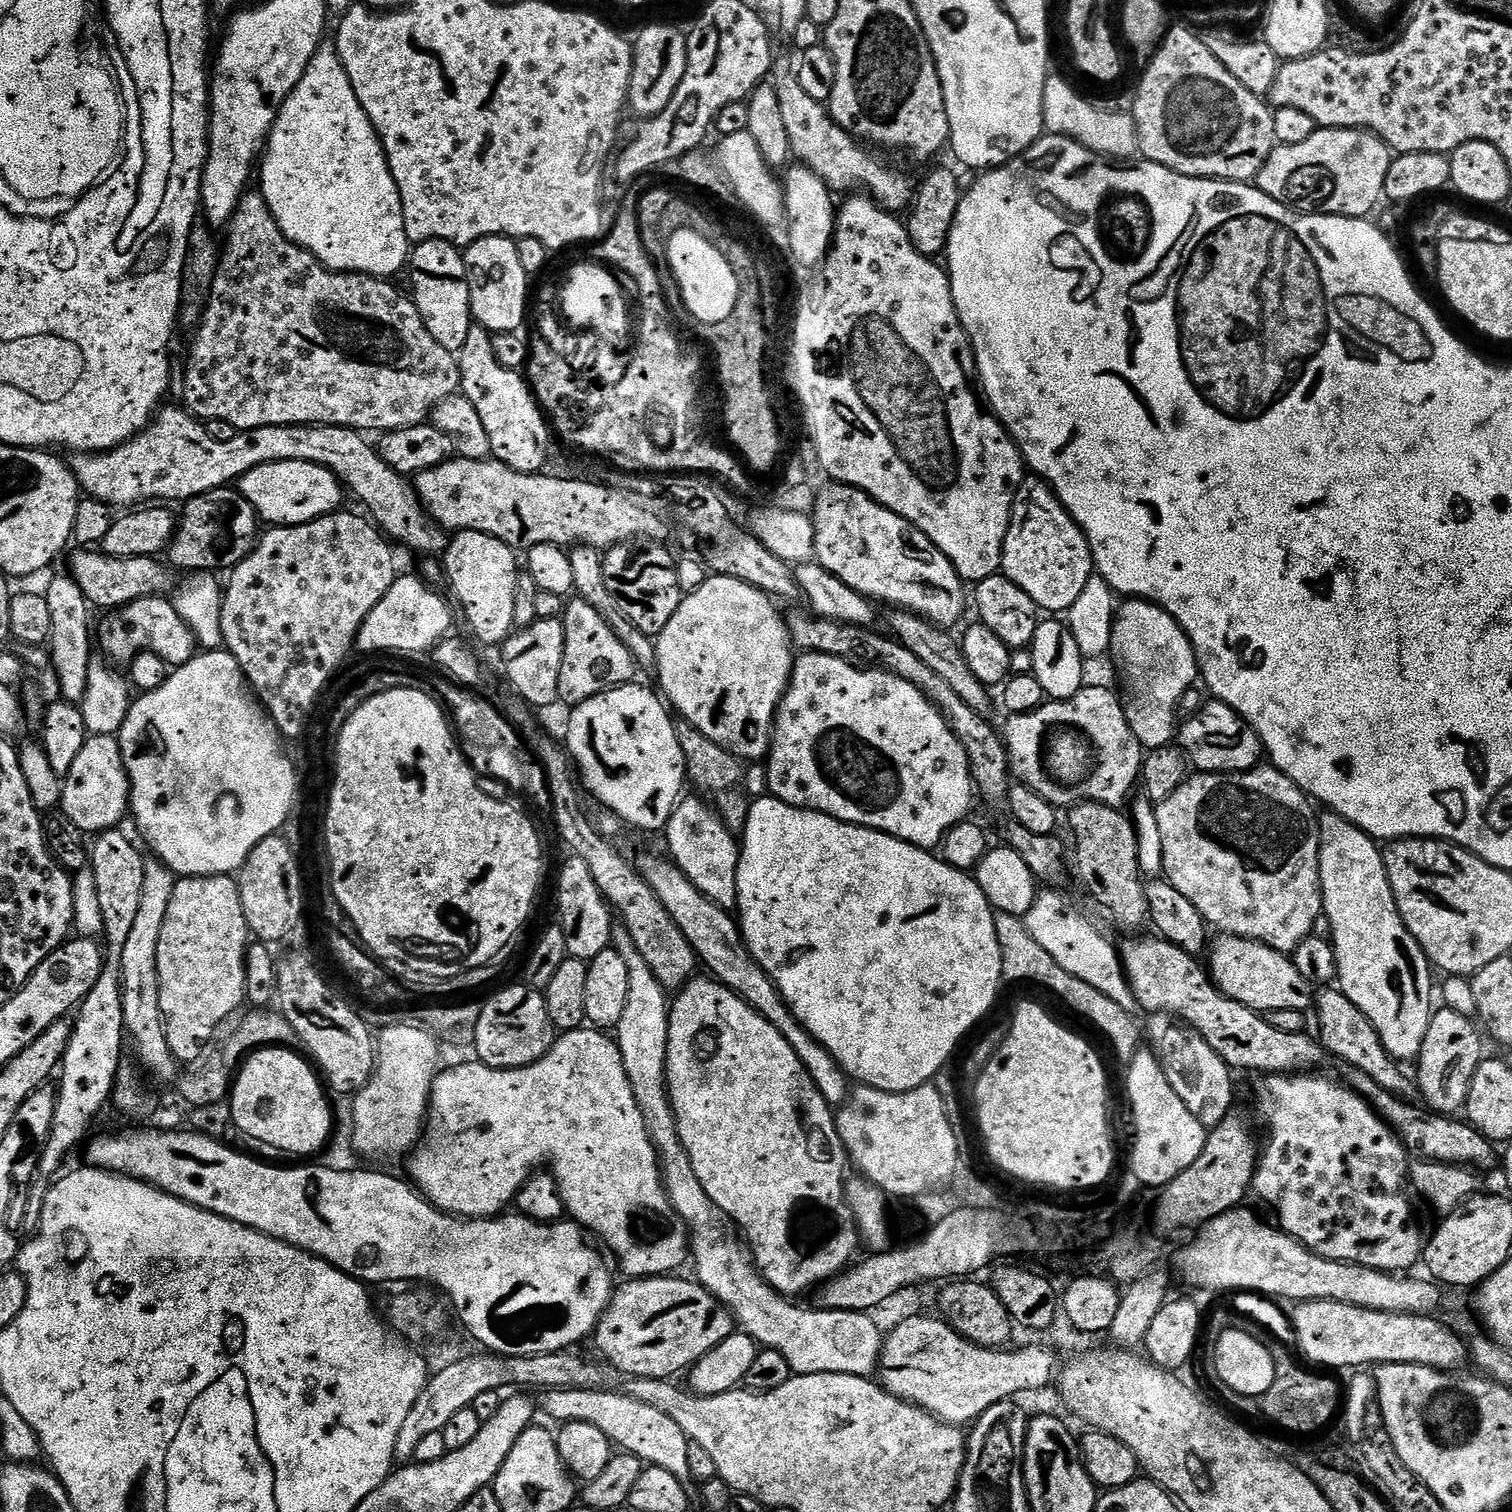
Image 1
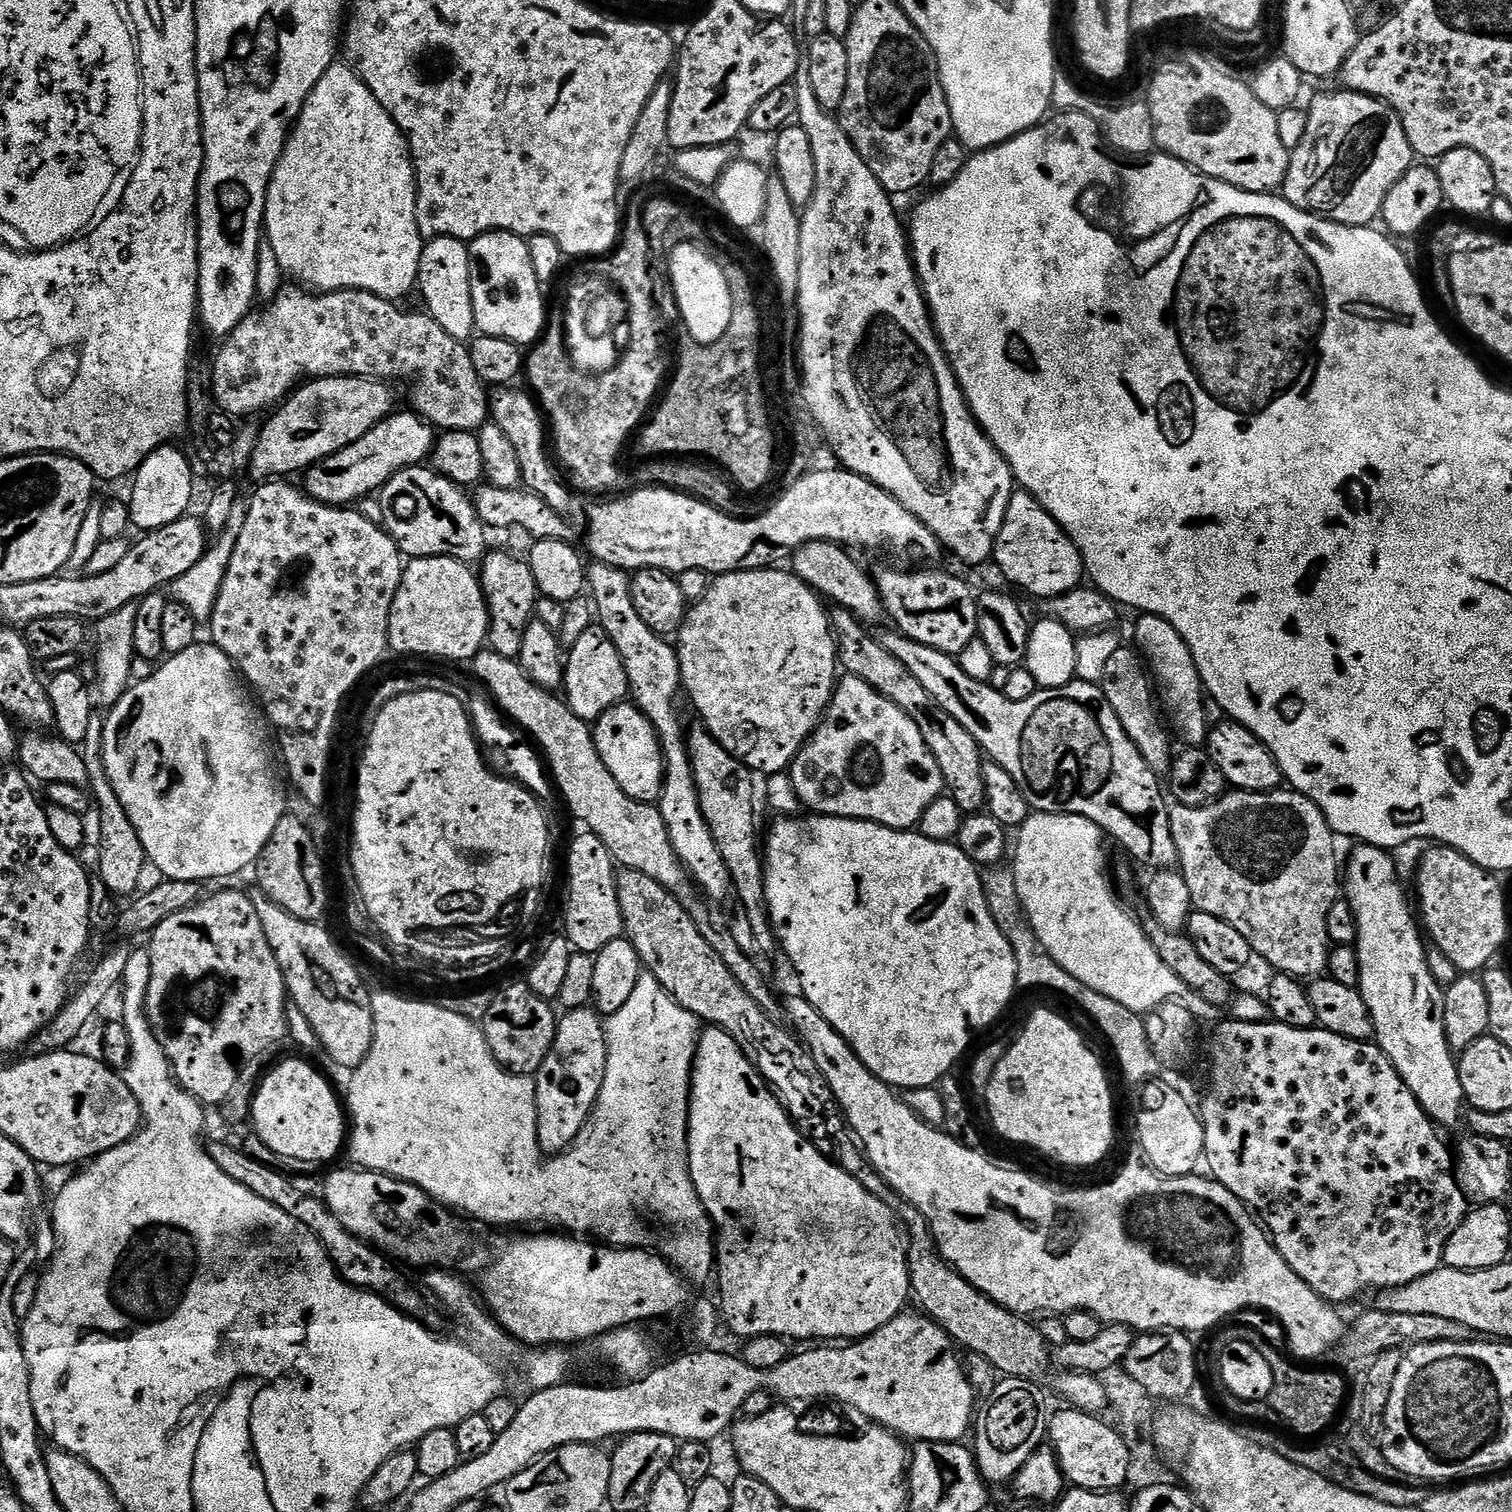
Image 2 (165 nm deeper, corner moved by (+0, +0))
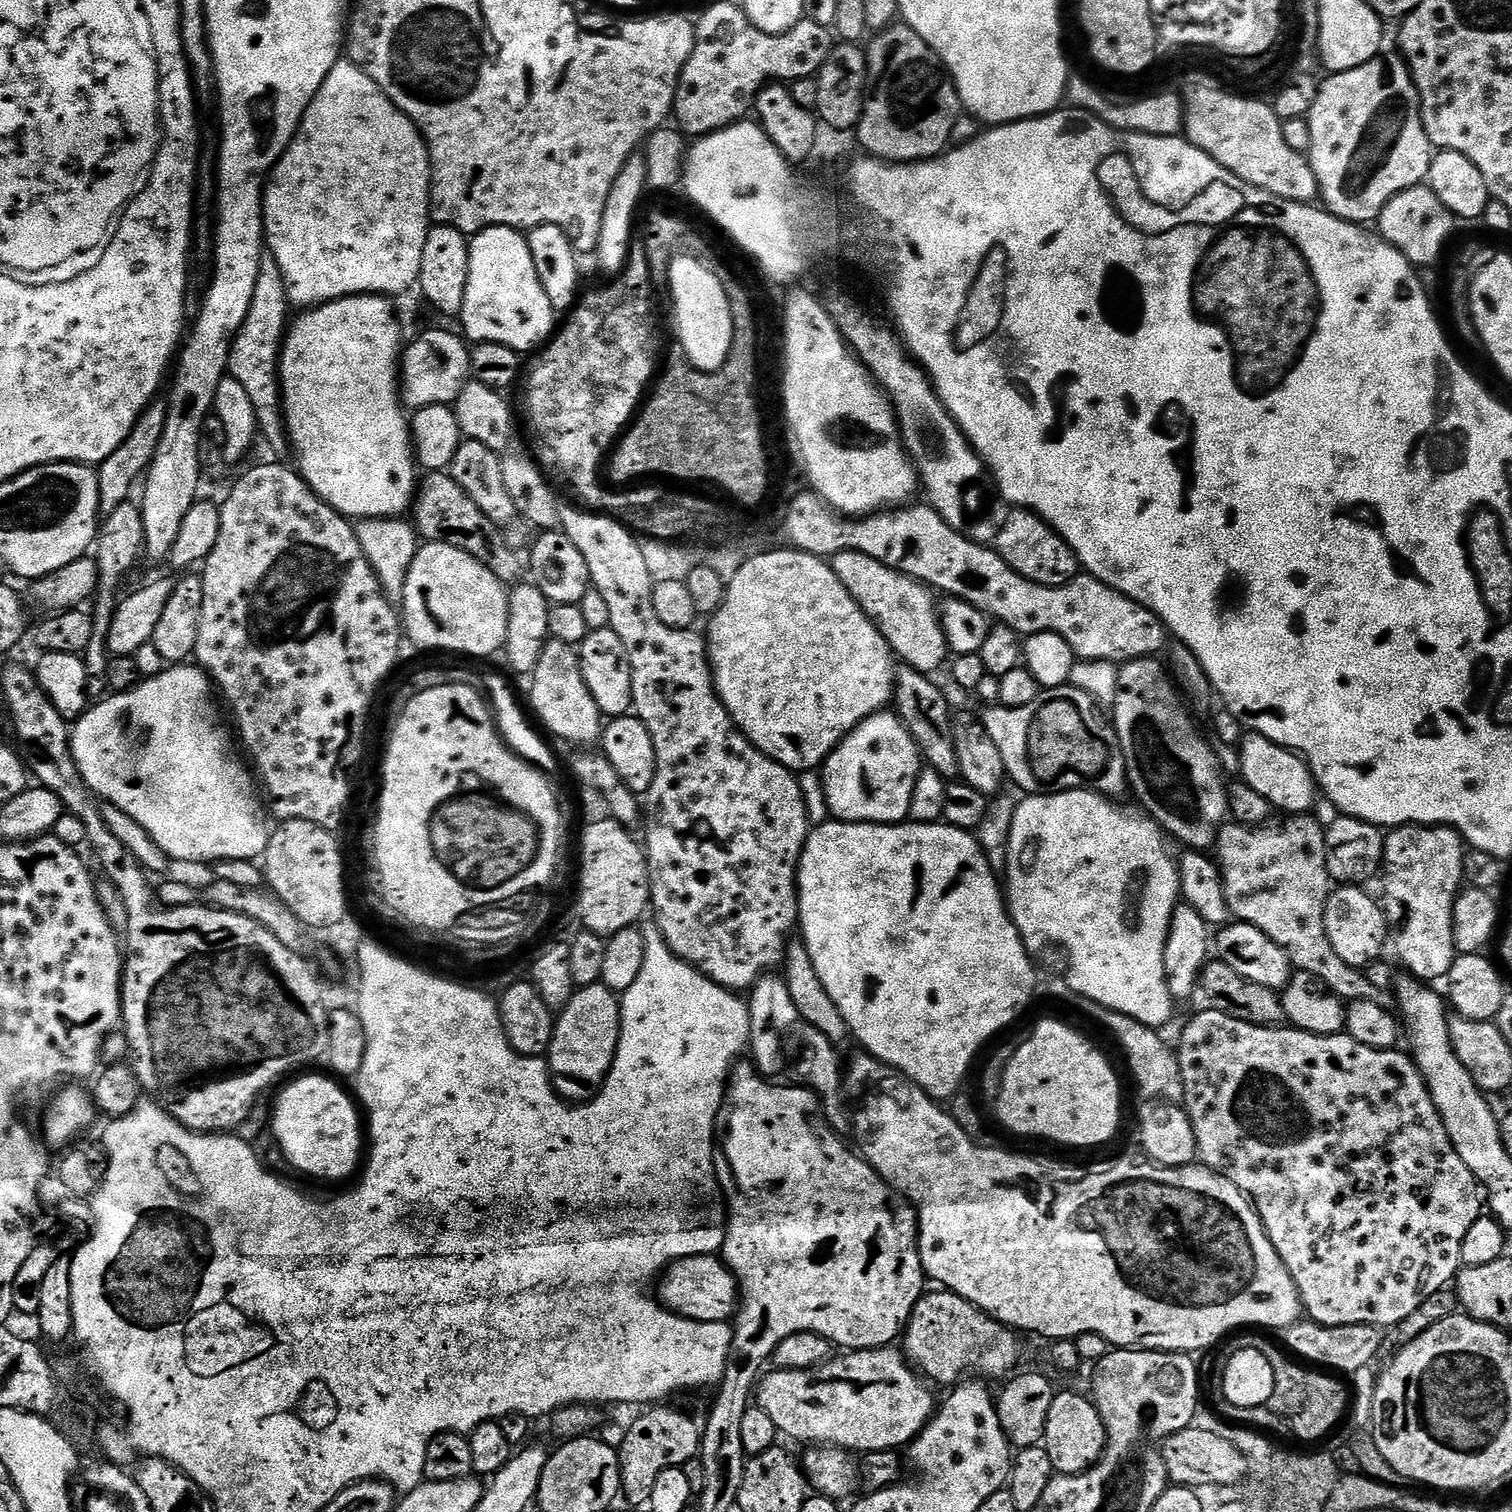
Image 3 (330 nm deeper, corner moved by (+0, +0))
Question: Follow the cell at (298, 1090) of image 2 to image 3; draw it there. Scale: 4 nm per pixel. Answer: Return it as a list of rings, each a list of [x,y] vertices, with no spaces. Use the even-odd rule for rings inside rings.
[[[304,1076],[301,1080],[294,1081],[277,1100],[274,1100],[270,1132],[271,1135],[276,1135],[285,1158],[298,1171],[305,1172],[308,1176],[321,1176],[324,1180],[344,1180],[362,1164],[362,1116],[353,1097],[348,1097],[335,1084],[337,1081],[332,1080],[327,1080],[324,1076]]]

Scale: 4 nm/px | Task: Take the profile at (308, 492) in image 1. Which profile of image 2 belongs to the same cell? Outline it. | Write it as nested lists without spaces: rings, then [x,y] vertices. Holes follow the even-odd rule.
[[[407,411],[388,415],[352,445],[313,464],[303,473],[303,491],[319,504],[352,506],[365,497],[379,493],[385,482],[403,468],[423,465],[432,454],[434,429],[427,420],[417,416],[415,411]]]

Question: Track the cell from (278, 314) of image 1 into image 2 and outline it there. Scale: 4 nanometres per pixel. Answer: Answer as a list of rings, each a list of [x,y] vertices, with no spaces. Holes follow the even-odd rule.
[[[284,286],[280,289],[272,300],[267,301],[263,306],[264,309],[253,310],[234,331],[223,337],[220,349],[216,352],[216,361],[212,364],[210,375],[212,378],[212,399],[215,407],[219,411],[233,418],[241,418],[240,416],[252,416],[255,412],[267,413],[269,410],[275,409],[303,381],[305,378],[317,378],[325,376],[359,376],[367,377],[369,380],[379,380],[385,382],[393,382],[392,380],[412,380],[416,376],[416,385],[412,388],[412,404],[417,416],[421,416],[423,420],[427,420],[436,430],[447,430],[450,432],[479,432],[480,427],[489,423],[490,420],[490,396],[487,396],[485,385],[480,383],[478,374],[474,370],[474,362],[470,362],[470,354],[468,353],[468,344],[462,340],[450,338],[450,334],[446,334],[446,330],[442,330],[442,326],[438,326],[438,322],[434,322],[434,318],[420,312],[403,312],[391,300],[384,300],[380,296],[375,296],[369,292],[359,292],[353,288],[348,288],[345,292],[321,292],[317,294],[315,291],[309,290],[303,286],[292,286],[289,288]]]

